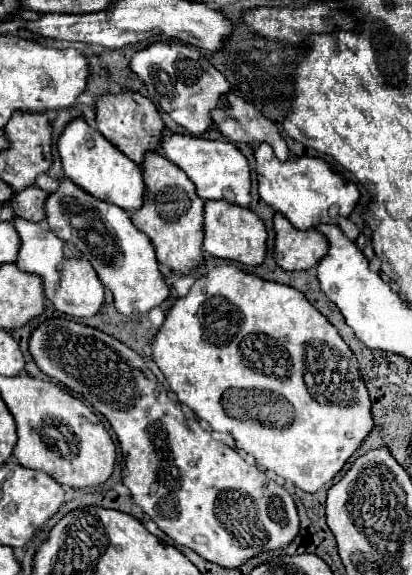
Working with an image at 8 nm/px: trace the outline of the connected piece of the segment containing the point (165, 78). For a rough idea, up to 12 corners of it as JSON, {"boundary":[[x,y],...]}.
{"boundary":[[157,41],[131,57],[149,99],[191,135],[227,79],[189,45]]}

